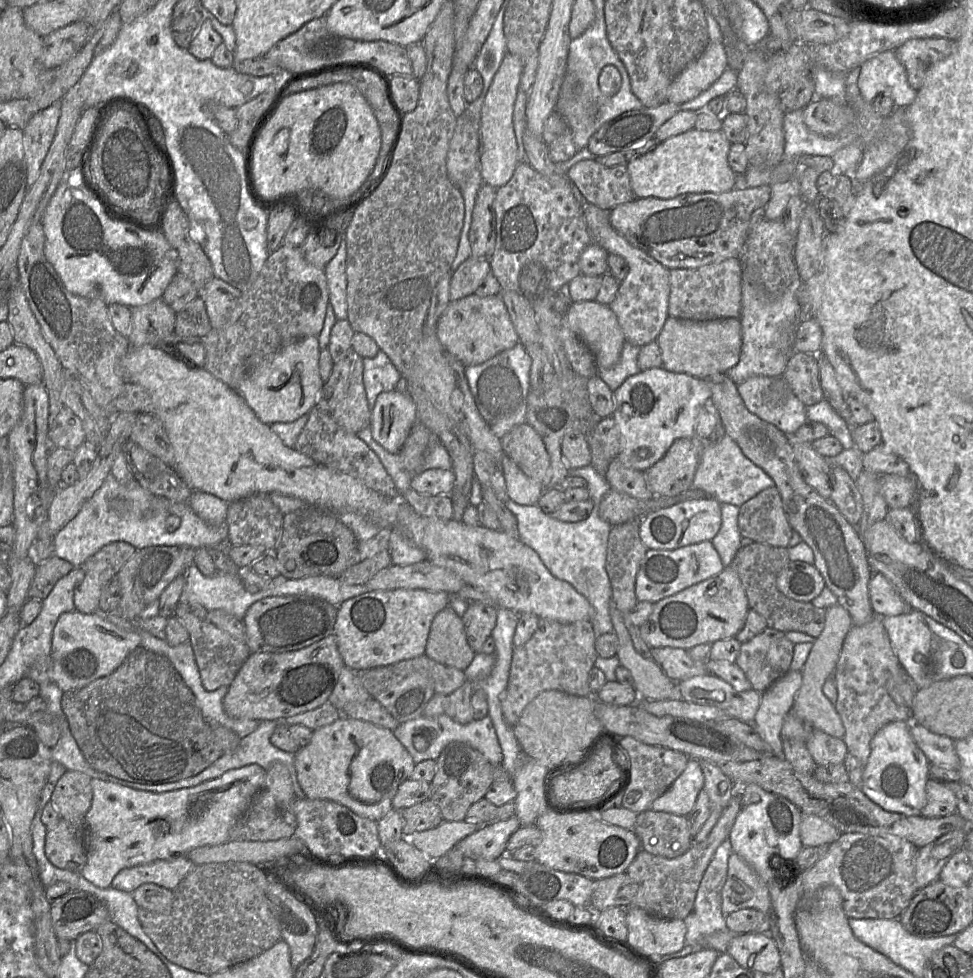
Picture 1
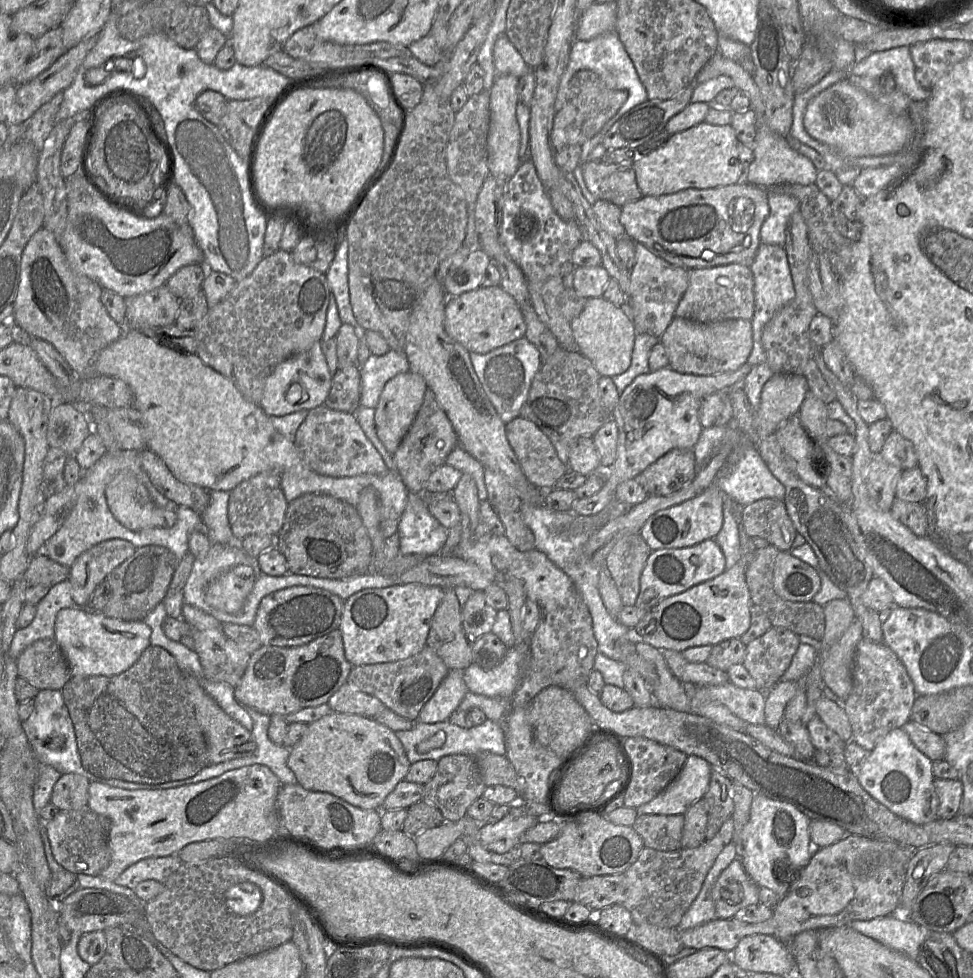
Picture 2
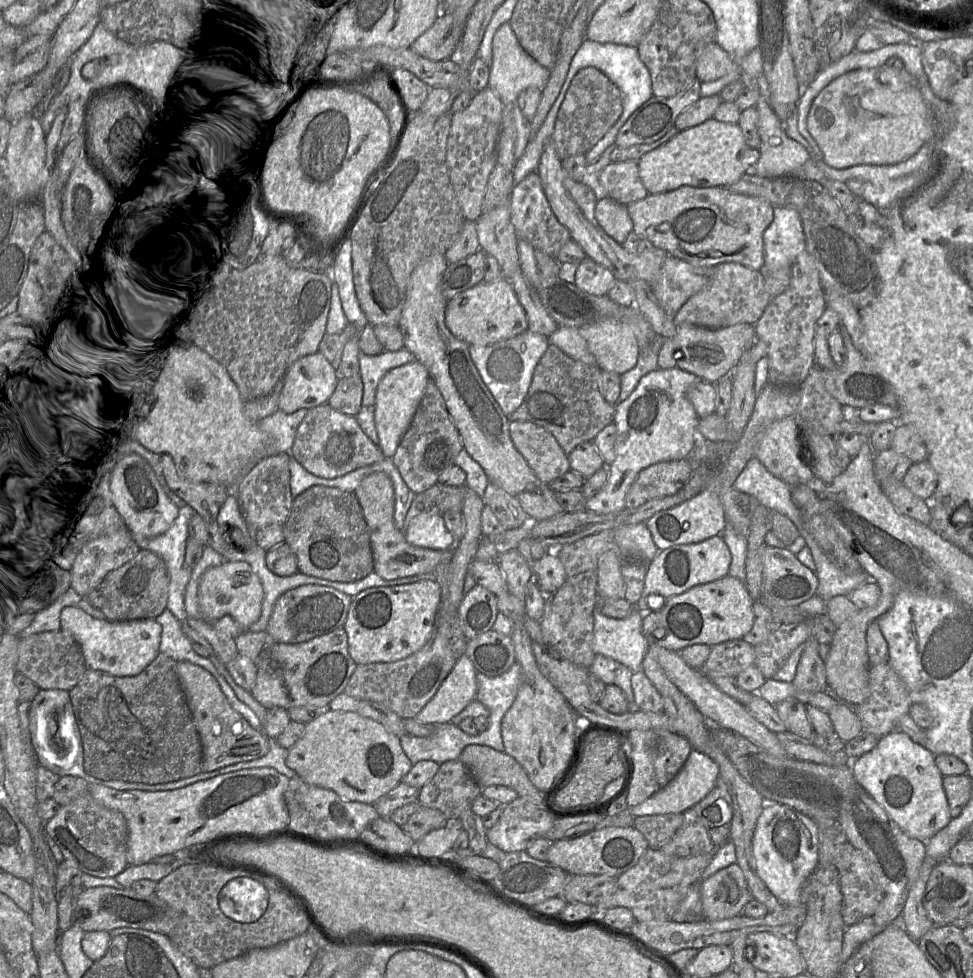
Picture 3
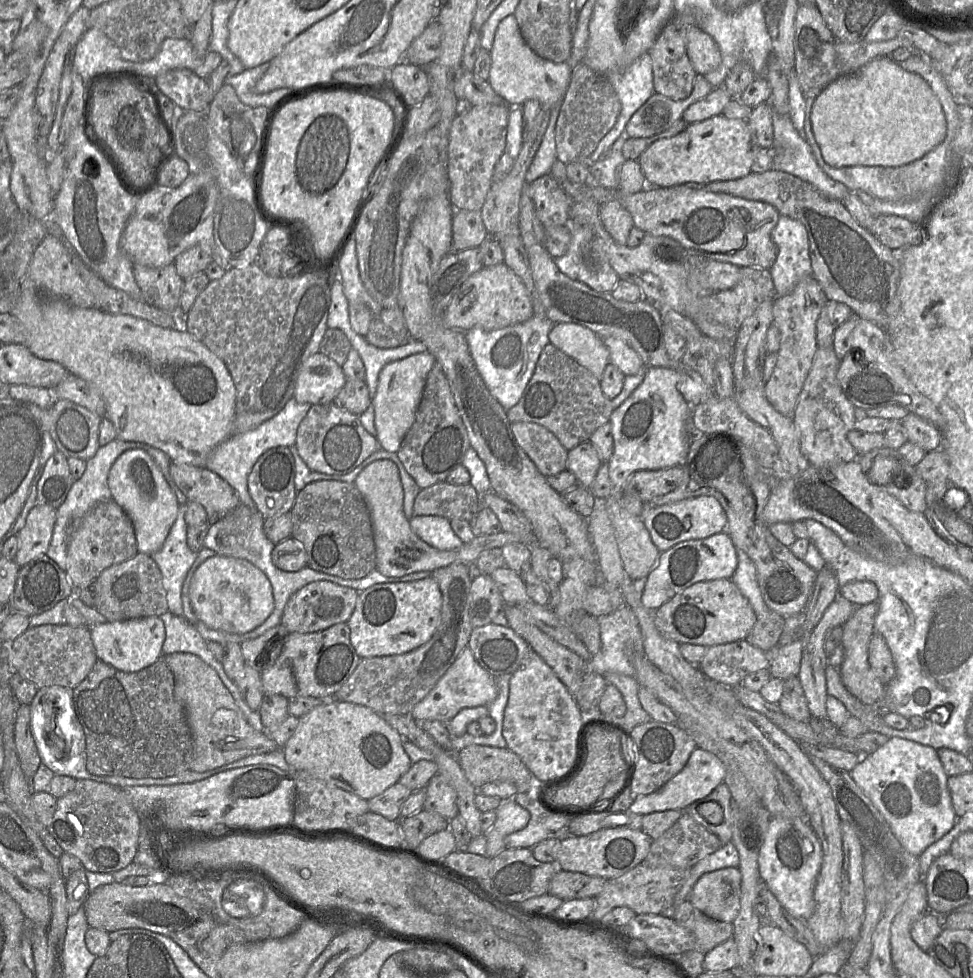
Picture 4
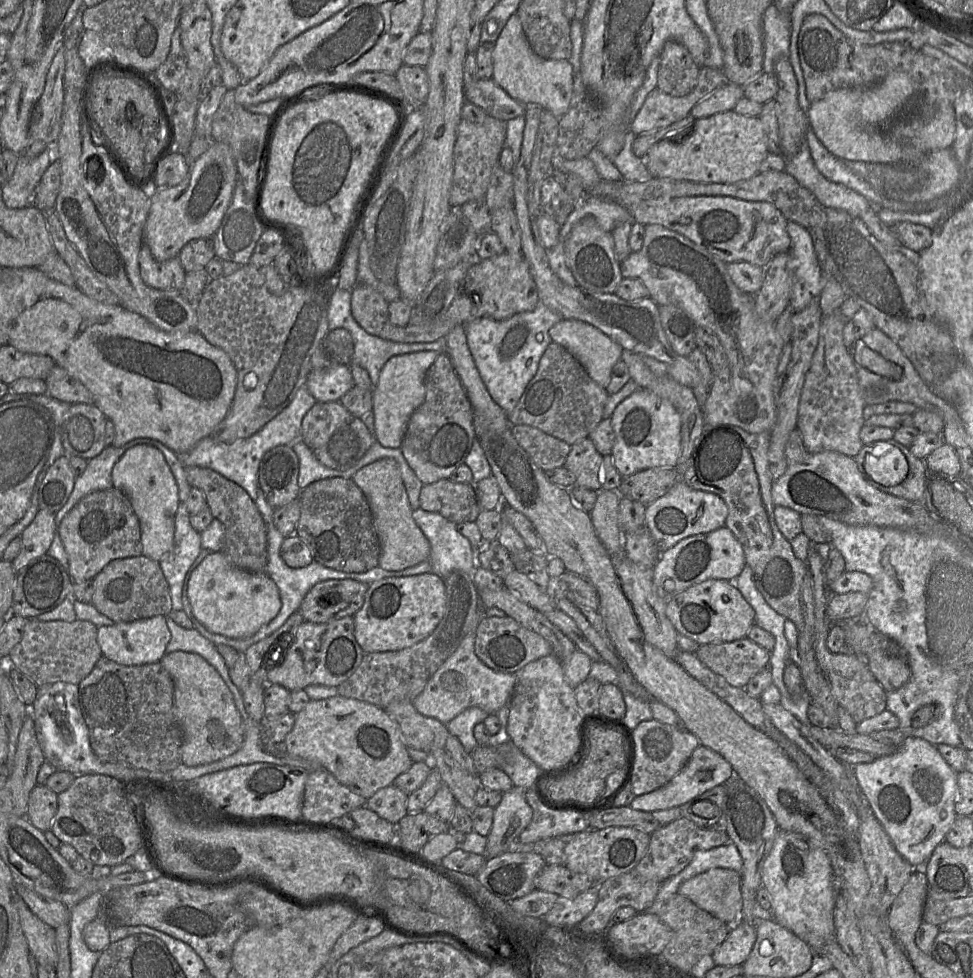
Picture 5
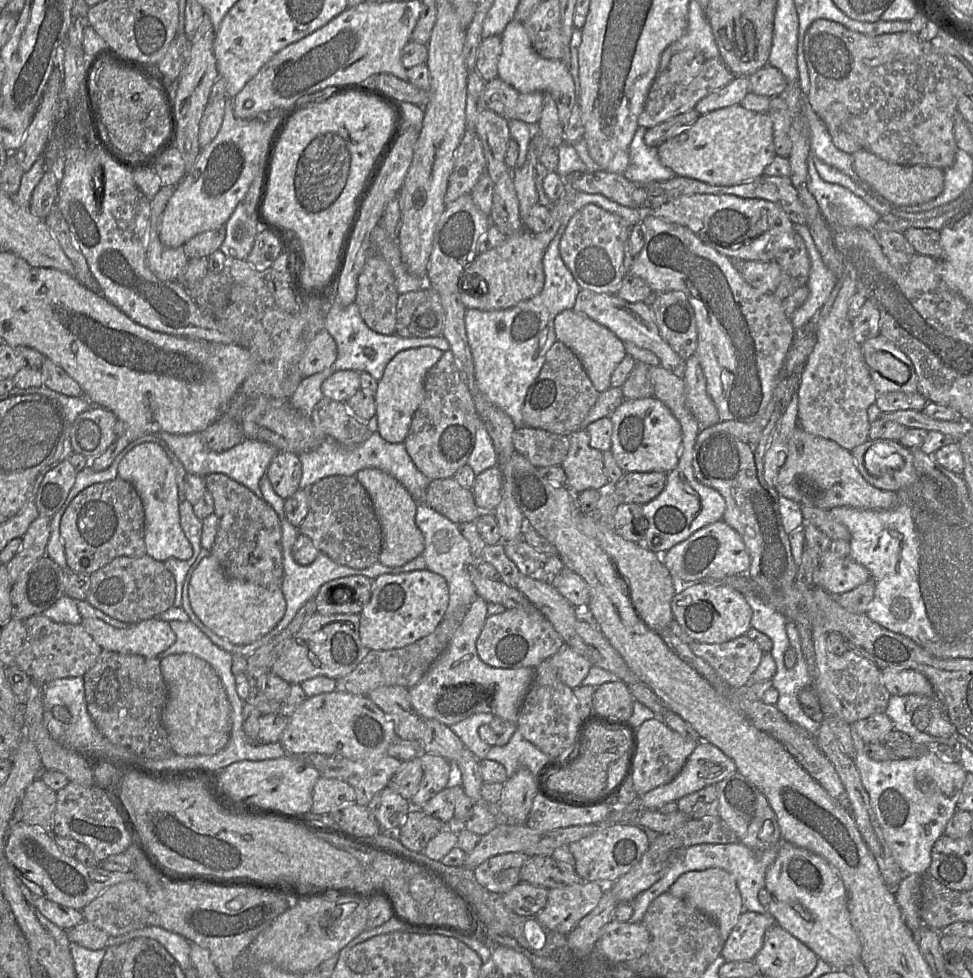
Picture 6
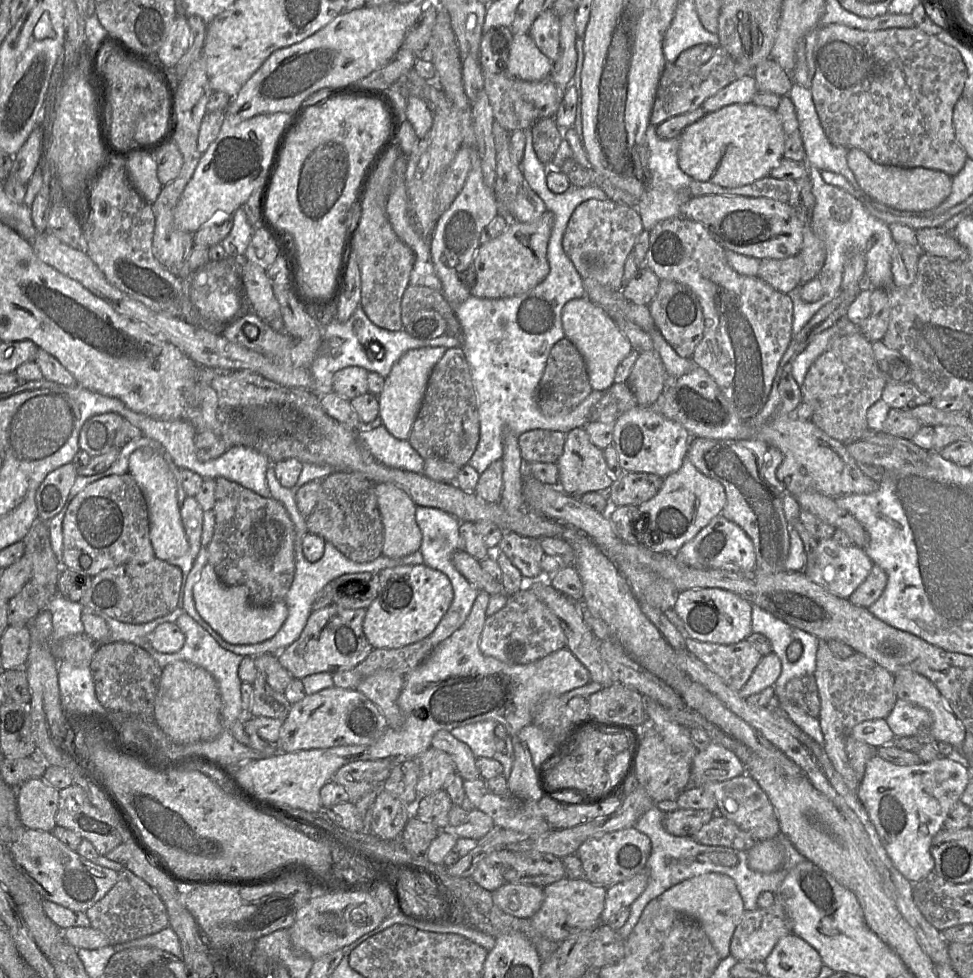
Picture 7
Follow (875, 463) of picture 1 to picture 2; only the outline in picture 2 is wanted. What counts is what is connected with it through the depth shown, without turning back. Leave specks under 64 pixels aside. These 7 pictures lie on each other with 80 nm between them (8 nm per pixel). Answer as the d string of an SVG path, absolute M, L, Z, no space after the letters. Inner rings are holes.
M895 430L886 438L879 454L887 463L901 470L912 469L918 465L913 443Z

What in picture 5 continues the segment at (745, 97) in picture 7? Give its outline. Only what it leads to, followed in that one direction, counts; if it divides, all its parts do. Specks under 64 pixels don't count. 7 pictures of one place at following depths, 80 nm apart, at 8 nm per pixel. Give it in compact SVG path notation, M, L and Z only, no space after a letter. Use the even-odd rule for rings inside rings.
M727 82L713 93L700 100L690 111L694 119L705 118L716 113L733 110L743 97L744 87Z

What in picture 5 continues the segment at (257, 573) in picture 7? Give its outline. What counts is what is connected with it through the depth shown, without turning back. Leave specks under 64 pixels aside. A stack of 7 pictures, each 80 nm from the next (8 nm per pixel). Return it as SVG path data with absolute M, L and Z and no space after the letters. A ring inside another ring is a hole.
M186 467L187 481L200 489L213 517L225 527L225 543L222 552L230 563L243 570L263 573L267 565L267 529L262 515L249 494L238 484L218 472L204 467Z

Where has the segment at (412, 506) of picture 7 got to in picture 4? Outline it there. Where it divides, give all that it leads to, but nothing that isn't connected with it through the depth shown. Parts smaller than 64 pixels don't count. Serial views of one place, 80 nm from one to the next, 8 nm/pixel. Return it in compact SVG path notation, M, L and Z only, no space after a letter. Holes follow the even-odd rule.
M388 459L376 460L364 468L354 481L356 489L363 496L369 509L376 551L376 570L387 577L401 577L414 572L433 572L452 563L471 564L488 549L502 548L507 544L521 543L539 546L534 532L531 535L517 535L500 532L479 535L468 543L453 550L438 550L413 533L409 519L403 512L403 487L397 465Z

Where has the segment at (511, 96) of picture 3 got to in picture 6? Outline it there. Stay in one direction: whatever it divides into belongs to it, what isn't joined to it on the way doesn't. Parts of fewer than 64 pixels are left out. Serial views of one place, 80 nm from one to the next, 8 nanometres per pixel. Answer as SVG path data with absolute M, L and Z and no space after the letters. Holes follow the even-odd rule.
M513 19L501 34L502 51L498 60L498 78L521 93L542 92L555 101L558 116L564 124L577 103L576 87L569 66L562 60L541 57L533 49L522 22Z

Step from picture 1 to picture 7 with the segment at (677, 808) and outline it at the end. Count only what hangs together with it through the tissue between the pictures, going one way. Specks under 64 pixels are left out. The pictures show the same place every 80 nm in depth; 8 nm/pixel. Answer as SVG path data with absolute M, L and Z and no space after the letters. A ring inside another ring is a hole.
M715 743L697 751L691 761L691 780L689 787L701 787L708 782L722 782L745 774L744 764L737 756Z

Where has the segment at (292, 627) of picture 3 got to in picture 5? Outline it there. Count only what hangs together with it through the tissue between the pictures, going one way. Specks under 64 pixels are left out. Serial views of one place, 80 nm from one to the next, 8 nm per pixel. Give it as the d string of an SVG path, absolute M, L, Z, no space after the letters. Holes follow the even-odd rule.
M351 579L319 582L306 594L298 612L304 622L314 624L353 617L363 606L369 586Z

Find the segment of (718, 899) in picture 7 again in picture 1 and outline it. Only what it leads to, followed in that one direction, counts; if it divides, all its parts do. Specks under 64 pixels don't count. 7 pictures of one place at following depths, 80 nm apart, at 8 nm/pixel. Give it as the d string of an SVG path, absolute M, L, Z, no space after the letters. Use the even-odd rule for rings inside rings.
M732 852L728 858L727 875L721 890L724 915L745 908L769 914L771 887L765 884L741 857Z

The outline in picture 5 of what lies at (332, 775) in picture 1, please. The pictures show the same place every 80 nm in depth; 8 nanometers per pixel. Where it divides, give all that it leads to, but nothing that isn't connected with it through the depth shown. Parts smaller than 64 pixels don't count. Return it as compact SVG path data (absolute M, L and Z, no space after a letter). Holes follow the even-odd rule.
M339 695L323 700L310 700L300 712L295 714L295 723L286 735L284 744L290 755L317 761L342 785L366 800L378 790L392 785L394 779L407 771L413 763L398 724L384 709Z

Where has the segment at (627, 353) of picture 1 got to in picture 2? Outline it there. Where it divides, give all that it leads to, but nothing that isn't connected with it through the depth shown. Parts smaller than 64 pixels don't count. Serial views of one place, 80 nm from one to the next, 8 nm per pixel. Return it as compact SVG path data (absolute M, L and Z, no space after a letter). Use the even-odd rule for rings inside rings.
M649 334L636 335L630 367L622 374L610 377L617 387L619 396L637 376L650 372L649 354L657 343L660 343L660 340L655 336Z

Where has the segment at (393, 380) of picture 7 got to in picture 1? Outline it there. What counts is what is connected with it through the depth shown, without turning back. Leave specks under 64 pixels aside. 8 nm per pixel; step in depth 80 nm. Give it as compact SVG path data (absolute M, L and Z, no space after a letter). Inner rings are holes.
M382 392L371 410L371 432L385 450L398 454L417 421L417 407L408 393Z

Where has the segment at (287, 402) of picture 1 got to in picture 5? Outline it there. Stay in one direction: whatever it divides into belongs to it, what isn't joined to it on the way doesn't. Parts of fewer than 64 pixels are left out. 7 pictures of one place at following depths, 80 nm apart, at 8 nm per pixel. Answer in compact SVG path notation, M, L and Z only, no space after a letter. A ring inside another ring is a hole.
M330 362L326 367L311 370L305 386L317 402L336 402L355 385L350 366Z

